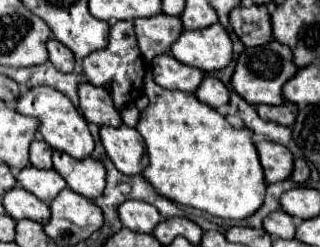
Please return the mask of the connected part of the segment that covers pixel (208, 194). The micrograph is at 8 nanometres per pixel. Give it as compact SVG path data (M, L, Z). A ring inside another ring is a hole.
M152 71L146 73L144 91L150 99L150 105L142 111L136 129L146 143L150 159L150 165L142 175L154 185L154 189L170 201L208 211L222 219L246 219L256 213L264 203L266 179L262 173L260 157L256 153L254 133L246 127L232 127L224 115L220 115L214 107L202 103L194 93L162 89L154 81Z

